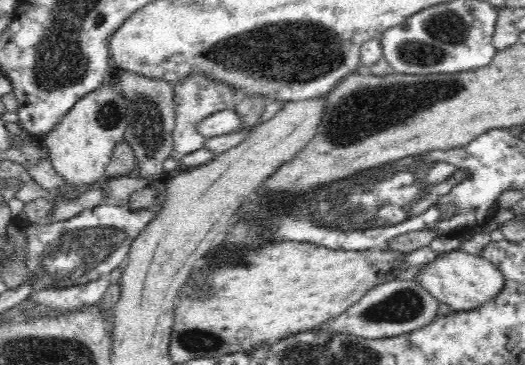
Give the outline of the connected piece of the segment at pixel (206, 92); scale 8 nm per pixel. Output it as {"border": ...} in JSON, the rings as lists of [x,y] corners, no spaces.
{"border":[[[191,75],[183,81],[177,81],[173,85],[176,127],[174,128],[173,140],[174,150],[179,155],[188,155],[193,151],[204,148],[206,139],[199,134],[199,120],[207,119],[211,115],[215,115],[216,111],[225,109],[234,109],[237,103],[237,95],[234,87],[226,85],[222,81],[214,81],[202,75]]]}

